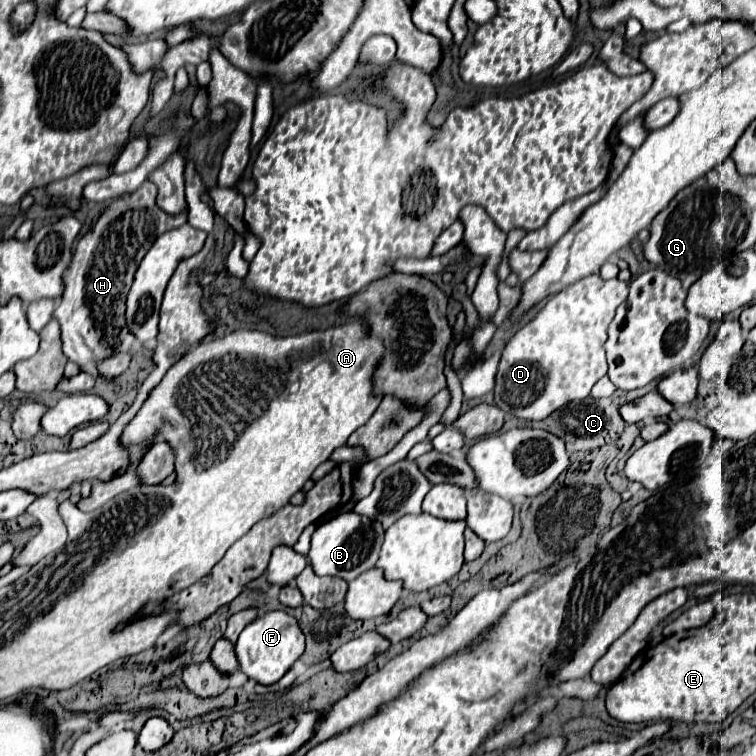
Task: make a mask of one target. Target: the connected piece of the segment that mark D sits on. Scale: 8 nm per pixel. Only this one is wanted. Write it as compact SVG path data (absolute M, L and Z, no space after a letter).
M591 274L549 298L545 306L537 312L537 316L525 326L521 326L507 342L497 370L495 404L505 414L515 414L525 420L543 420L567 402L587 398L593 384L607 374L607 358L603 350L607 342L607 326L615 318L615 310L621 302L625 302L627 294L629 282L623 282L619 278L603 280L599 274Z

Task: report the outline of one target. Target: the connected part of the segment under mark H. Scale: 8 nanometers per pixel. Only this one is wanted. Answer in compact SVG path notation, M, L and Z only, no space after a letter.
M149 182L133 194L113 200L111 206L101 212L97 224L77 240L73 260L63 274L65 290L55 308L55 318L63 334L63 354L97 382L115 384L115 378L99 372L99 364L111 356L111 350L117 350L121 342L119 334L127 328L127 290L131 288L139 262L159 234L187 222L187 210L183 214L163 214L155 200L157 190Z

